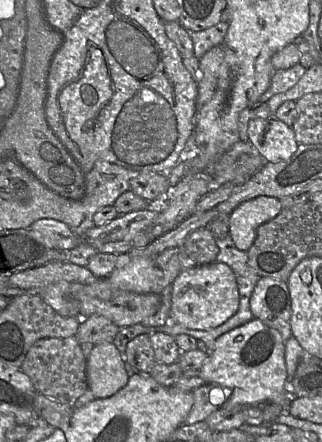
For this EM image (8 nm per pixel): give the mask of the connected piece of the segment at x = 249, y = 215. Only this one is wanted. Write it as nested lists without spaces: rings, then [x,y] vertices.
[[[258,196],[241,203],[227,218],[228,233],[237,249],[247,252],[260,225],[274,219],[281,211],[278,198]]]

